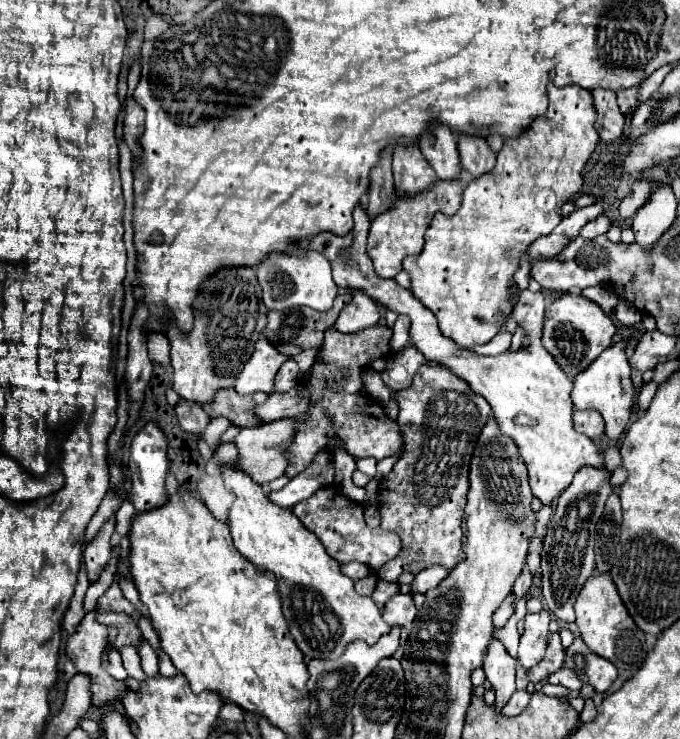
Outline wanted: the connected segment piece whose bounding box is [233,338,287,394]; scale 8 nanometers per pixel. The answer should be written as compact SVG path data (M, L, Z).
M261 338L255 344L251 360L247 360L241 374L237 376L233 388L239 394L255 394L255 392L271 394L275 374L285 360L287 358L283 354L275 352L275 348L271 348L271 344L267 344L267 338Z

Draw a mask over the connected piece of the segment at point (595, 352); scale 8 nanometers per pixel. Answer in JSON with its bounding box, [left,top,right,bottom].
[543,292,613,378]

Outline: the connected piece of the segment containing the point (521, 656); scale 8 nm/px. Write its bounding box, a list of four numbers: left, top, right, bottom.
[517,610,551,672]

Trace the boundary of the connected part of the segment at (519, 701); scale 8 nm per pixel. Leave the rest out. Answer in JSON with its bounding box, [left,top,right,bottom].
[503,688,529,716]

